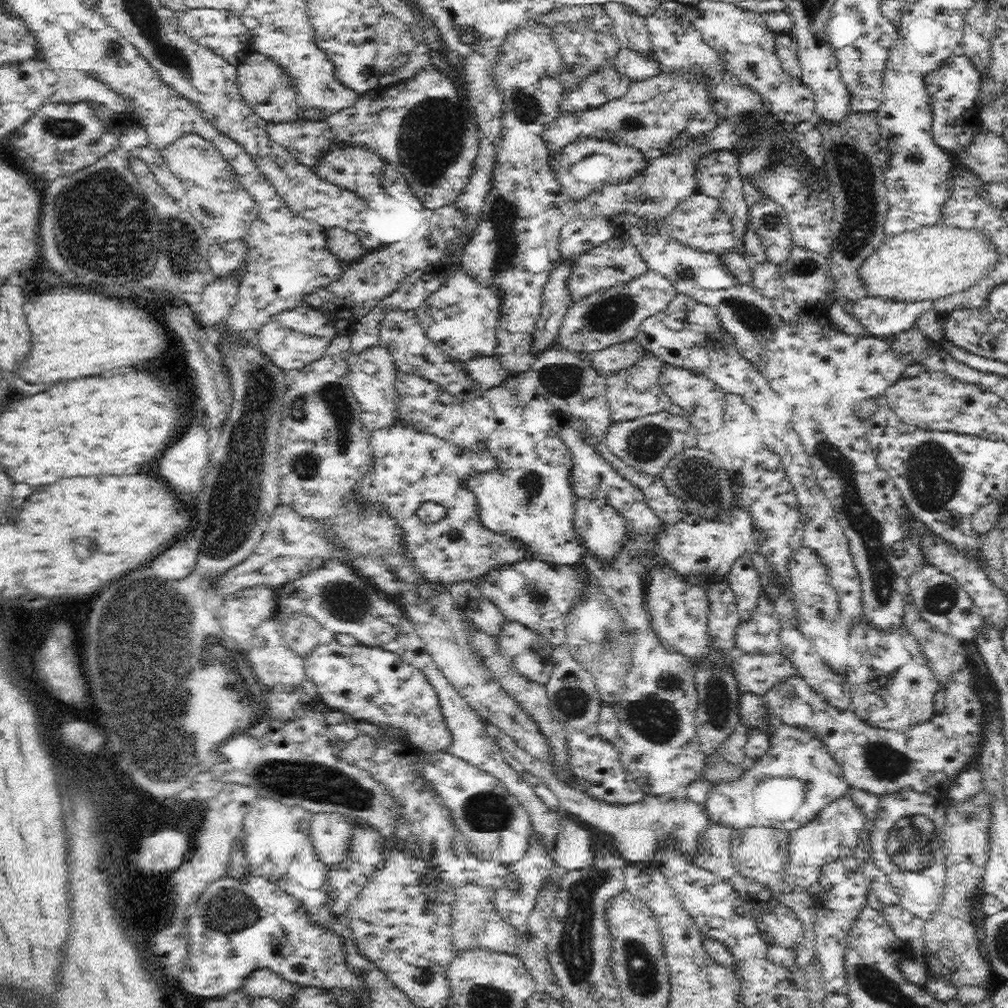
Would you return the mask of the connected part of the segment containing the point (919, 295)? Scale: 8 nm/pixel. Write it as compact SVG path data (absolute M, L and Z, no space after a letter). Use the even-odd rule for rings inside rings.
M936 224L892 238L888 236L856 269L856 275L864 283L867 297L895 302L930 301L940 305L945 297L974 286L998 258L988 235Z

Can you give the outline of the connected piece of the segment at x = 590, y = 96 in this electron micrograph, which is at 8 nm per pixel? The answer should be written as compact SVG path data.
M606 68L584 79L580 85L565 87L561 102L562 112L590 110L619 99L629 90L633 80L616 68Z

